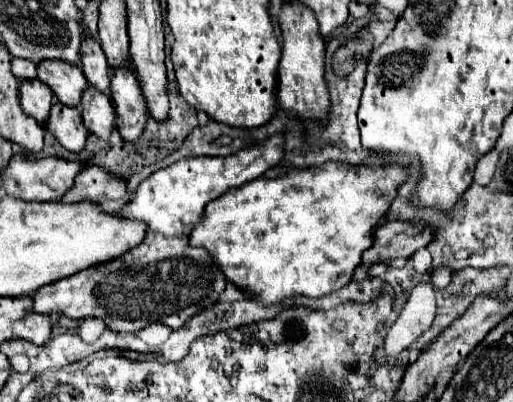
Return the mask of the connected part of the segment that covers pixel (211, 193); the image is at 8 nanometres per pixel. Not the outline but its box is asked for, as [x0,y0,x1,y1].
[33,135,283,333]

